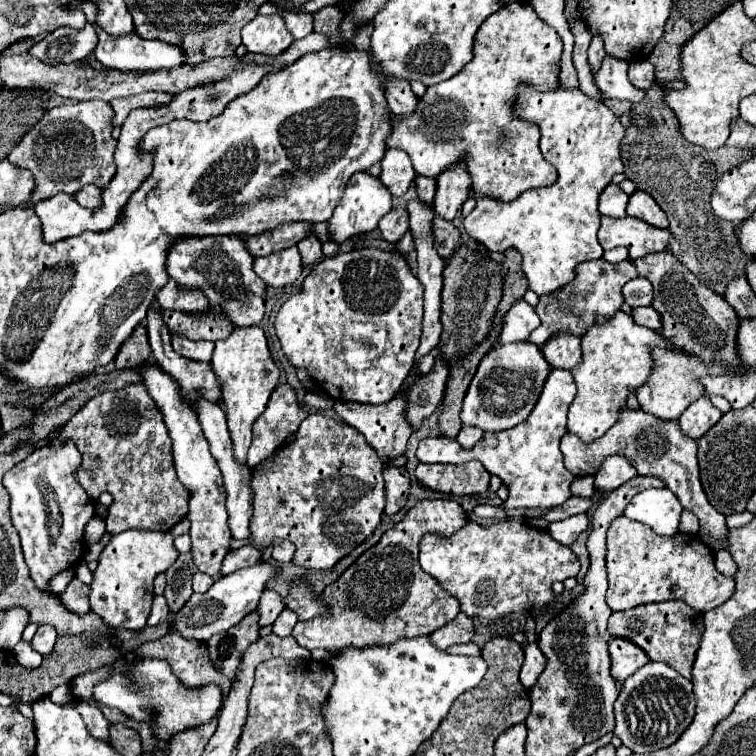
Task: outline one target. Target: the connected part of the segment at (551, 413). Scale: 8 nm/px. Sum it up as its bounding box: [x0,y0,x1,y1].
[416,369,576,509]

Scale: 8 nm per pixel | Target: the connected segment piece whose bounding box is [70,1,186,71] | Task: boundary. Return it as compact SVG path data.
M76 1L72 3L70 7L72 11L84 11L88 21L92 25L96 25L96 33L98 33L98 45L96 45L96 59L110 67L110 69L120 69L120 71L156 71L156 69L174 69L174 67L180 67L184 65L186 61L186 53L180 45L170 45L166 41L156 41L156 39L140 39L136 33L130 33L130 35L124 35L124 37L114 37L114 35L108 35L104 29L100 29L100 25L96 23L96 15L98 15L98 7L96 3L92 1Z

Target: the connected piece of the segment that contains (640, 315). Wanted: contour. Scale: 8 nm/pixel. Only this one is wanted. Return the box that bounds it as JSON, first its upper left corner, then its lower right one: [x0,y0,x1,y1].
[632,307,662,331]

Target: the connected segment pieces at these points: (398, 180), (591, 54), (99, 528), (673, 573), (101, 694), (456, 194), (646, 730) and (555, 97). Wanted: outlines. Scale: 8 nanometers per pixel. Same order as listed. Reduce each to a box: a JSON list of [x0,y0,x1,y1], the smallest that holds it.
[[380,149,416,197],[588,37,606,73],[84,515,106,543],[606,515,734,613],[94,659,222,747],[434,161,472,221],[614,661,696,753],[464,83,624,295]]

